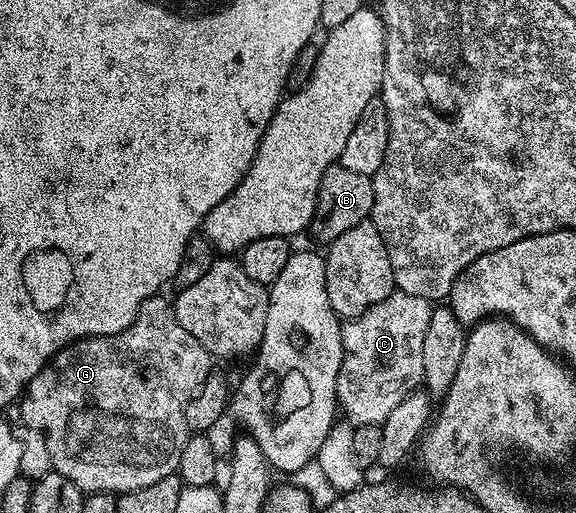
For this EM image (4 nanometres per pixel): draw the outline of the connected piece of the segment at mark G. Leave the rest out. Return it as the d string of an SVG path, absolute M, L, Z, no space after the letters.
M162 294L154 295L147 299L139 307L137 317L129 329L121 333L112 335L89 335L86 339L78 339L75 343L70 343L62 351L58 351L49 362L27 382L26 388L18 400L19 415L22 426L37 429L45 437L45 445L49 445L49 457L54 474L69 477L73 485L77 485L84 493L94 493L97 491L106 491L108 493L122 493L125 491L136 491L145 489L145 485L153 485L161 481L161 477L169 477L176 474L179 470L181 453L185 449L189 438L189 428L185 421L185 405L191 403L191 398L199 392L199 387L213 373L213 356L211 352L189 333L189 329L181 329L181 325L175 316L174 306L170 302L163 300Z

